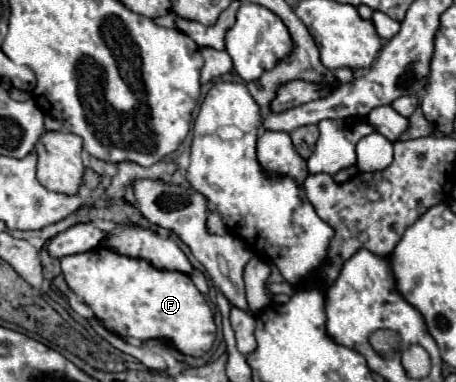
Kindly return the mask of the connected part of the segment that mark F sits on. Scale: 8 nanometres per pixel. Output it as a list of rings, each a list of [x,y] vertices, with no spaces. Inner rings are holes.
[[[105,247],[61,257],[61,271],[67,285],[83,297],[105,327],[119,335],[141,341],[169,339],[171,347],[195,357],[207,353],[215,341],[217,327],[213,323],[213,313],[185,273],[161,271],[143,259],[123,257]]]

